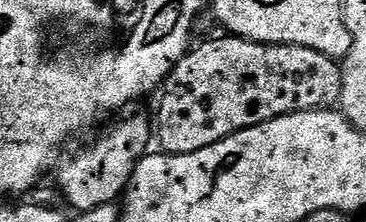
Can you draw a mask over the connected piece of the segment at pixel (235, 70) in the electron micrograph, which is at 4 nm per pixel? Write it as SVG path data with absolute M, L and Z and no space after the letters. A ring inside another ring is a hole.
M221 35L221 40L197 43L176 63L174 70L162 85L164 97L160 100L160 113L154 116L158 129L158 144L169 156L190 154L214 142L222 142L230 134L270 122L274 118L289 116L295 112L314 112L335 105L340 99L342 74L335 59L318 50L289 44L255 44L241 36Z

